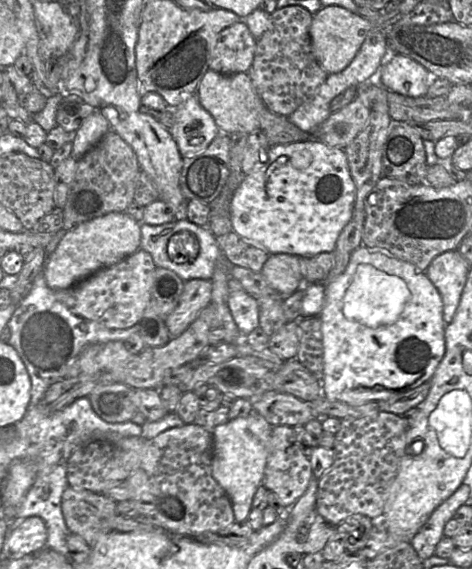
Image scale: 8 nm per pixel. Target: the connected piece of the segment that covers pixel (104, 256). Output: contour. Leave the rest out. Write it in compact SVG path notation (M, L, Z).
M112 212L66 231L55 251L47 255L44 277L53 290L72 287L98 270L111 266L140 249L140 223L125 212Z

